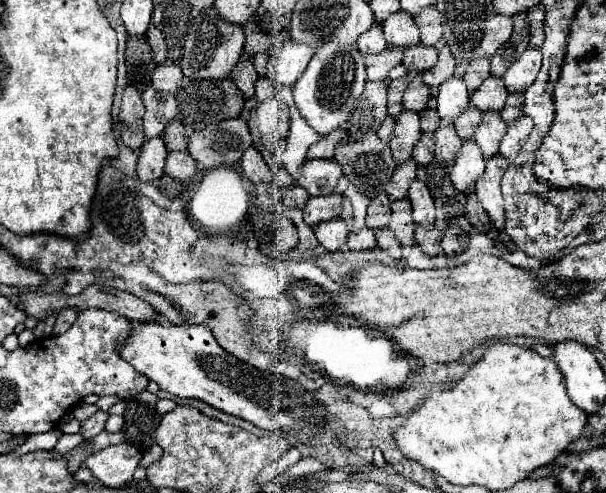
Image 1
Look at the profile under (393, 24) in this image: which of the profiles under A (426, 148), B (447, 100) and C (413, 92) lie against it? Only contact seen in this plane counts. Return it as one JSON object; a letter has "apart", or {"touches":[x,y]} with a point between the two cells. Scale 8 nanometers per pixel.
{"A":"apart","B":"apart","C":"apart"}

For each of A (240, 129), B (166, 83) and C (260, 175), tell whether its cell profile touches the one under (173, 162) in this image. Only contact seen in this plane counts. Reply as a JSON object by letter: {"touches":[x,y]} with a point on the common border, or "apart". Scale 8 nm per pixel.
{"A":{"touches":[193,159]},"B":"apart","C":"apart"}

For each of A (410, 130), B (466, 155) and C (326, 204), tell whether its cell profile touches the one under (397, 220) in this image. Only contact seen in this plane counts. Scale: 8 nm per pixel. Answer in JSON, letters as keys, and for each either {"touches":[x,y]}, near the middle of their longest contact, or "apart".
{"A":"apart","B":"apart","C":"apart"}

